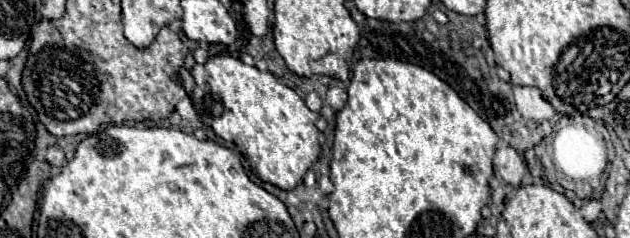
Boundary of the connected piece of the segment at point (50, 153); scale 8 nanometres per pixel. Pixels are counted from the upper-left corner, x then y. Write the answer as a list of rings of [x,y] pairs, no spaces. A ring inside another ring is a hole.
[[[49,146],[45,160],[47,160],[51,166],[63,166],[63,164],[65,164],[65,154],[63,154],[63,150],[61,150],[59,146]]]

